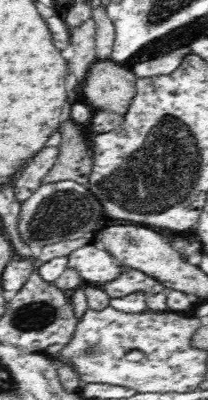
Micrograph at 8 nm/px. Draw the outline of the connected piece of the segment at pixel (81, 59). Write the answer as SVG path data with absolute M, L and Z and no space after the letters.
M92 18L85 20L81 26L71 28L71 48L73 48L72 59L67 63L71 66L73 76L78 83L84 83L89 66L96 62L96 24Z

